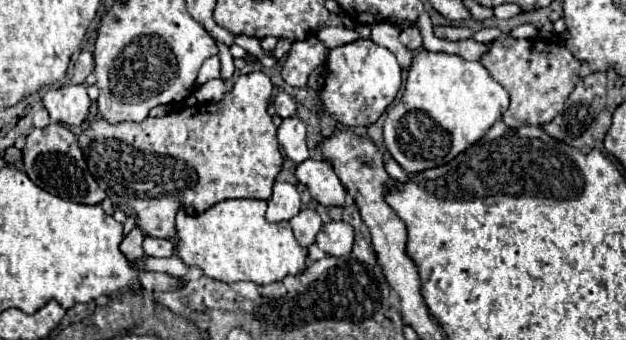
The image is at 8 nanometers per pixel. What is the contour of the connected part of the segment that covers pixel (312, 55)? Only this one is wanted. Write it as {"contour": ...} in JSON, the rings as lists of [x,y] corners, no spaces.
{"contour":[[[310,36],[302,42],[294,42],[282,64],[284,82],[290,86],[306,86],[310,72],[322,66],[326,56],[328,48],[316,36]]]}

